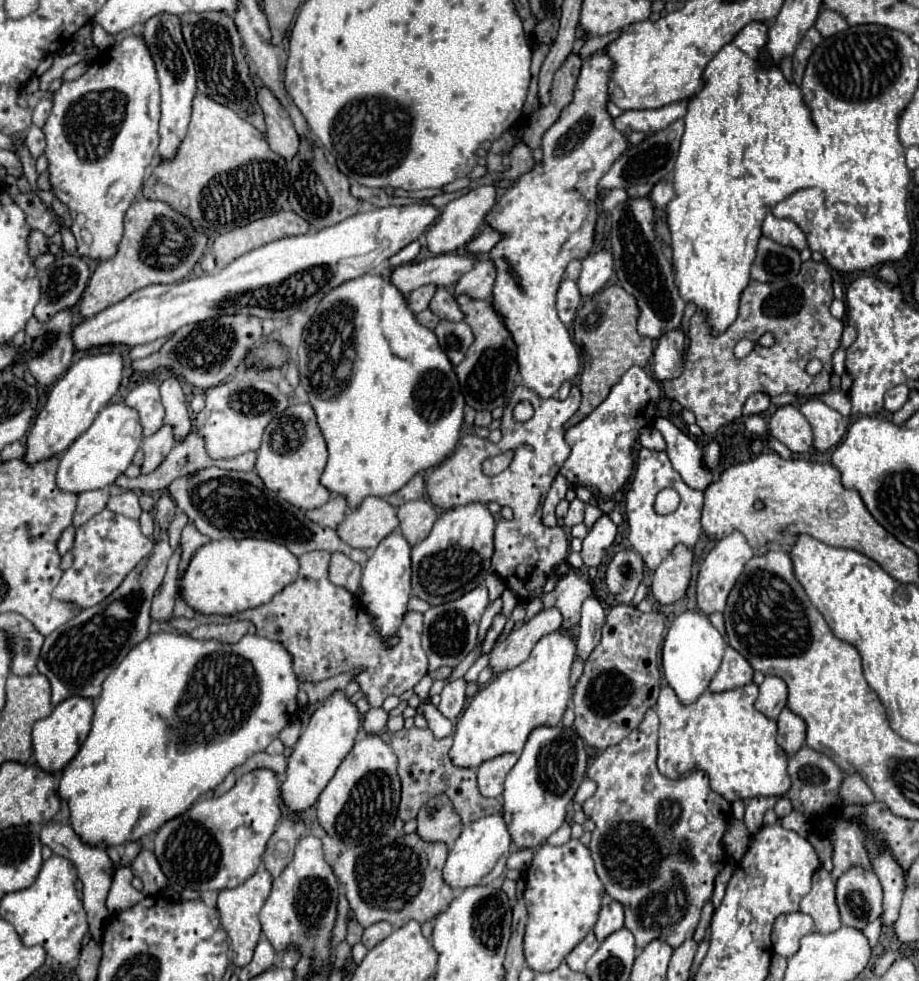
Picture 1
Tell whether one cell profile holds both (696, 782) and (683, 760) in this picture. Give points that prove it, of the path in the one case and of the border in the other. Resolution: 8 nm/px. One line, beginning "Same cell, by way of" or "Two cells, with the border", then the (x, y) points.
Two cells, with the border (654, 708), (659, 716), (658, 770), (671, 780), (679, 780), (692, 772), (703, 771), (709, 777), (711, 789), (730, 802), (731, 805)

